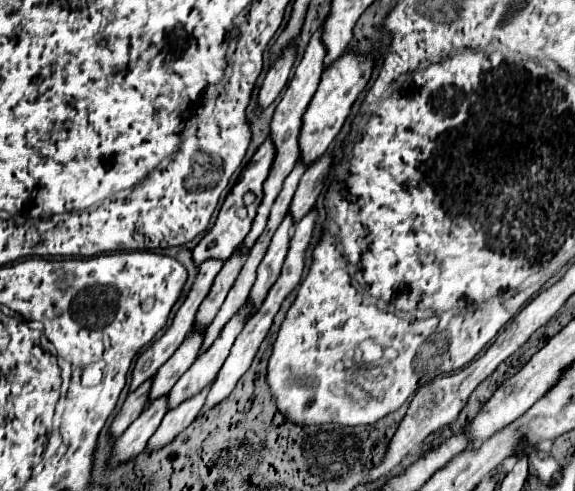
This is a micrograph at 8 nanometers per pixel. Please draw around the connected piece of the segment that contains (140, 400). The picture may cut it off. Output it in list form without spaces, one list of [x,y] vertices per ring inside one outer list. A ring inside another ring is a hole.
[[[153,377],[147,379],[145,383],[141,383],[135,391],[129,393],[129,397],[127,397],[127,401],[123,403],[119,415],[117,415],[117,417],[113,419],[113,423],[111,423],[111,433],[113,433],[113,435],[117,435],[117,437],[123,435],[123,431],[143,413],[145,405],[149,403],[151,383],[153,383]]]

